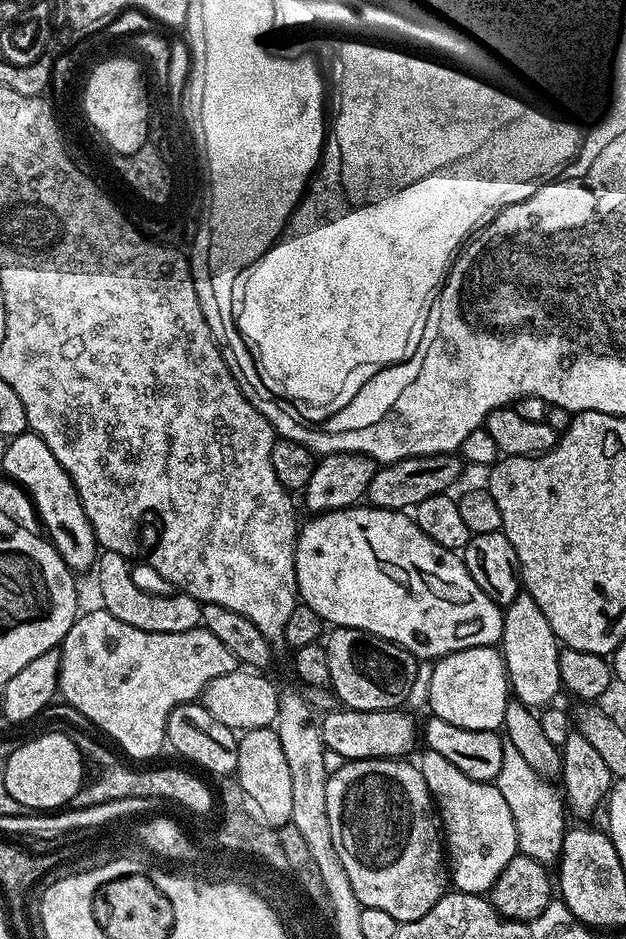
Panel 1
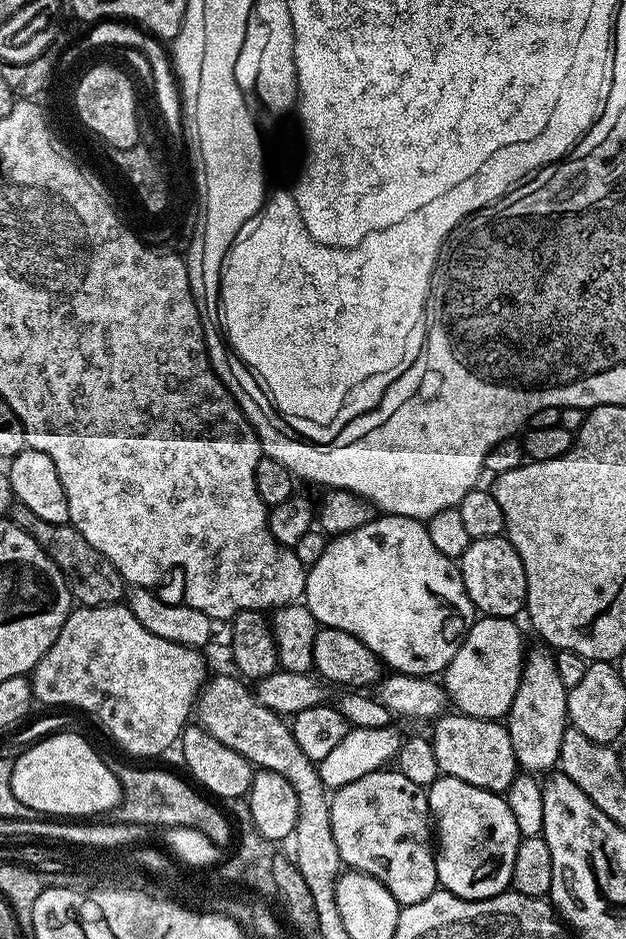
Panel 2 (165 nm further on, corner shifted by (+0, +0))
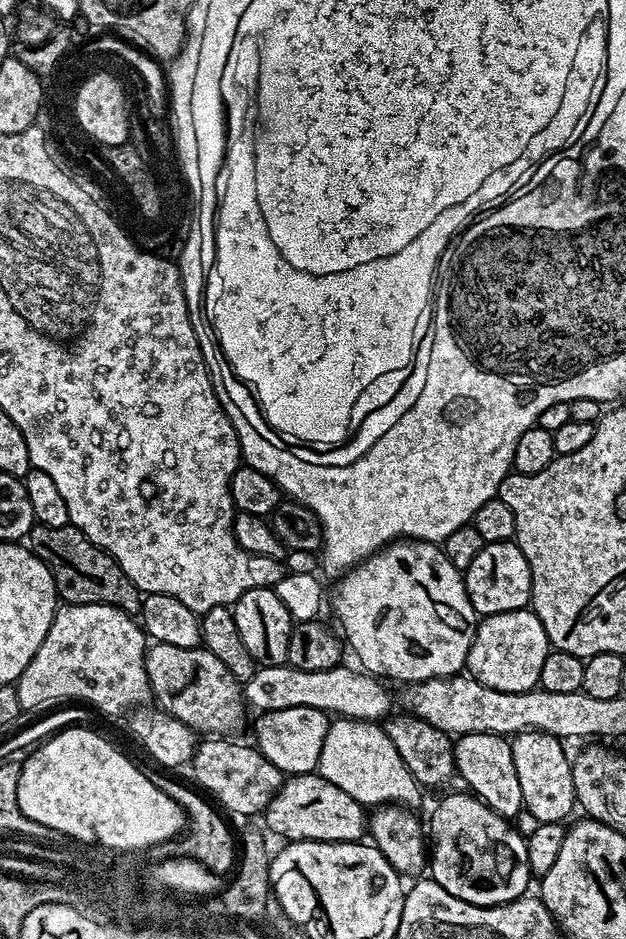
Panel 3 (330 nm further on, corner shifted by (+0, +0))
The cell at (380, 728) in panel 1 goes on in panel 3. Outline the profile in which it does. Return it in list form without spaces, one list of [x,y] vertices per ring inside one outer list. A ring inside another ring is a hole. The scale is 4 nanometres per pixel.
[[[290,706],[290,710],[261,712],[255,718],[255,747],[278,771],[288,776],[301,776],[319,769],[322,744],[326,742],[330,723],[329,713],[310,706]]]

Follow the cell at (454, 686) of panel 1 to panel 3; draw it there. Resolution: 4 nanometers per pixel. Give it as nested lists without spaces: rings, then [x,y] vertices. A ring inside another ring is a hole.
[[[528,608],[485,616],[477,623],[468,651],[466,672],[478,682],[482,682],[482,686],[490,686],[494,690],[531,692],[540,683],[542,662],[546,662],[549,651],[546,630]]]

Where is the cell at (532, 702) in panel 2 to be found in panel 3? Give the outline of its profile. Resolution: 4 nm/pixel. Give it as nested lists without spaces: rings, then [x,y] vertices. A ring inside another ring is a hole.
[[[517,732],[511,737],[510,743],[514,754],[514,770],[518,770],[518,786],[522,786],[523,809],[534,815],[539,824],[567,821],[567,816],[572,808],[577,807],[577,803],[572,760],[564,753],[565,745],[560,737],[545,732]]]

